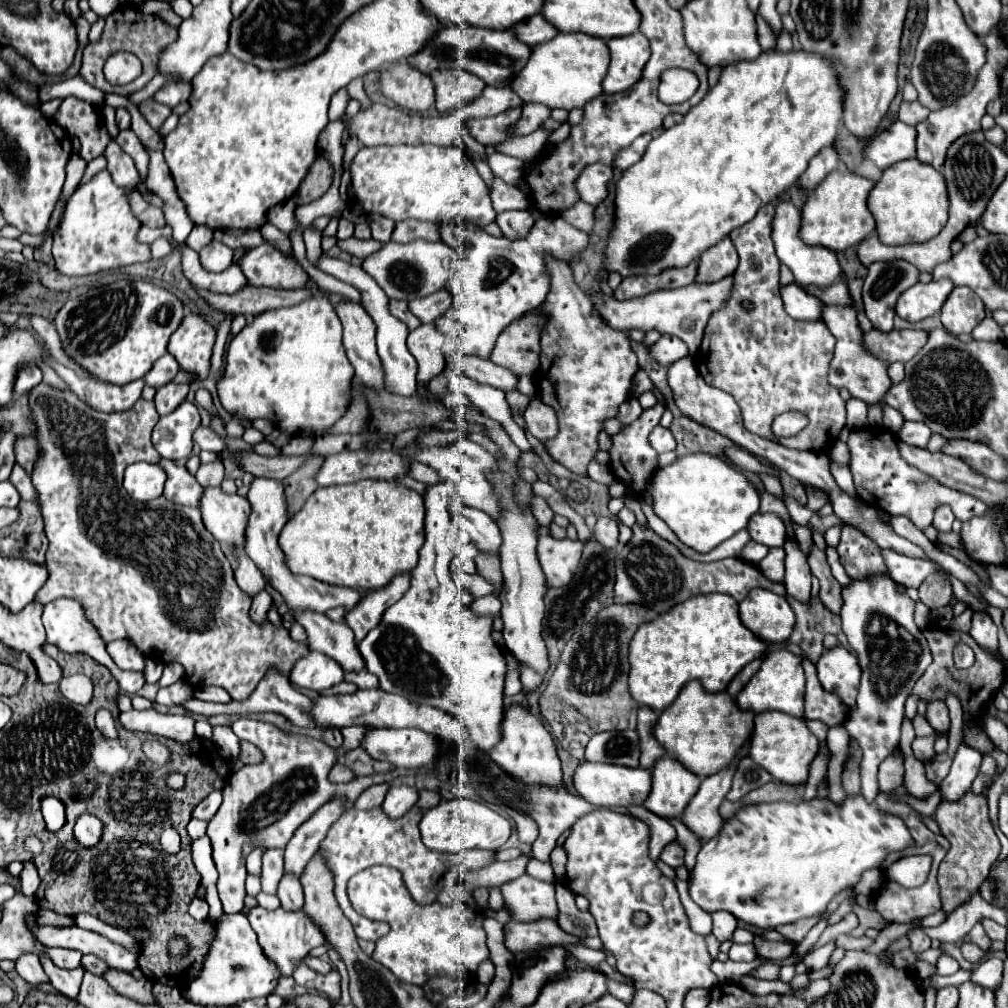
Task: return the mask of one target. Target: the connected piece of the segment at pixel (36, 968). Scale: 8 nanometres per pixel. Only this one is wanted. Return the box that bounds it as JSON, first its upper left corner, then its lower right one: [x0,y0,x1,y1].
[17,955,49,987]

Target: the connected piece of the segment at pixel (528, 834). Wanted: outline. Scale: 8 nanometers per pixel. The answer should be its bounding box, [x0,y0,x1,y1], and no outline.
[507,809,539,845]

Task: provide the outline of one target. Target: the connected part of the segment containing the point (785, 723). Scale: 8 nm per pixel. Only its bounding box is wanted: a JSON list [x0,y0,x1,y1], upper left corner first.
[749,711,819,785]

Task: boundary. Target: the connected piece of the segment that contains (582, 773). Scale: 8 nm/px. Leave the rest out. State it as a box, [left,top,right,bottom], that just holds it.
[573,761,651,805]

